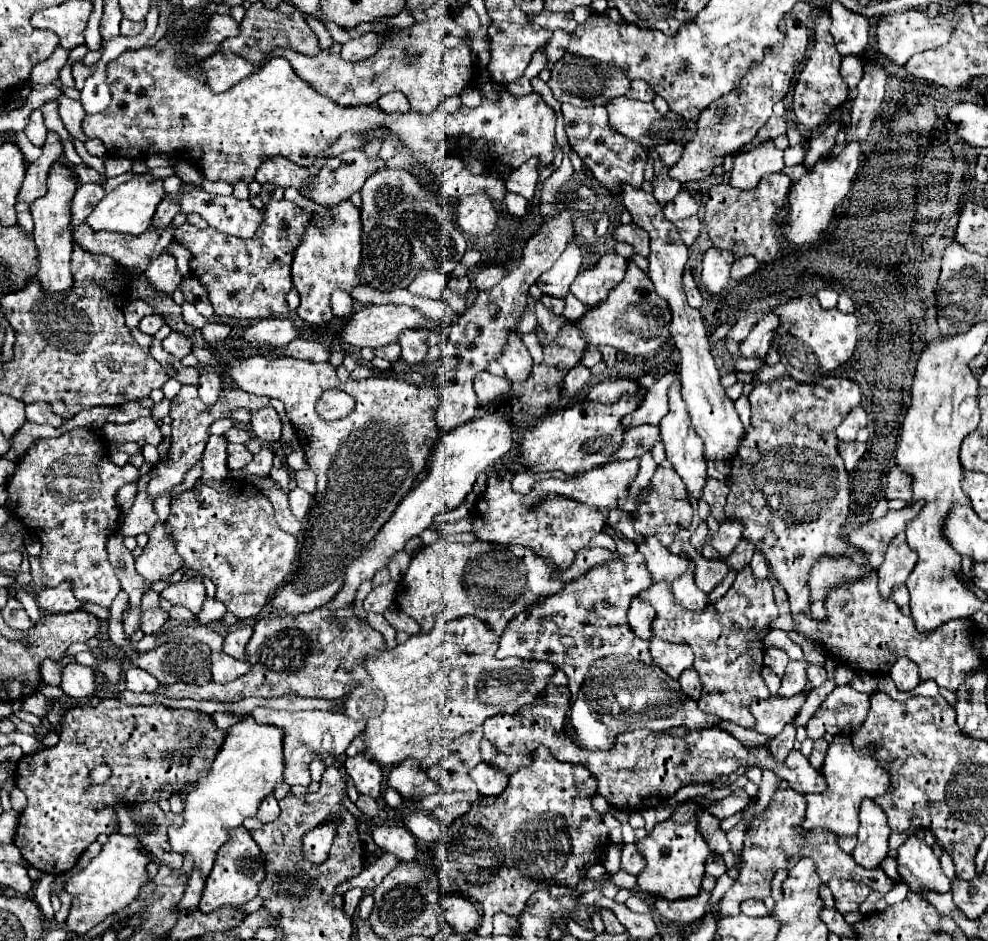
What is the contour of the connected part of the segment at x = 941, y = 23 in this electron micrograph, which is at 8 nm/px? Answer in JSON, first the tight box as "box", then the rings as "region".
{"box":[875,5,959,65],"region":[[[955,5],[947,15],[937,15],[933,19],[929,19],[919,9],[883,15],[877,21],[877,43],[875,43],[877,61],[885,59],[887,63],[893,63],[893,65],[905,65],[907,59],[913,53],[921,53],[921,51],[927,51],[927,49],[933,49],[933,47],[939,47],[941,43],[945,43],[949,39],[949,35],[951,35],[949,23],[953,21],[953,15],[955,15],[955,9],[957,7],[959,5]]]}

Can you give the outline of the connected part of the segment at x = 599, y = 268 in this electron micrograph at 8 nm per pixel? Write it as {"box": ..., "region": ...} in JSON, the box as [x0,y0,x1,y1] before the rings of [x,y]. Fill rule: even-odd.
{"box":[571,255,627,305],"region":[[[603,255],[595,267],[581,271],[571,283],[571,293],[585,305],[599,305],[607,299],[609,291],[621,283],[627,271],[627,261],[621,255]]]}

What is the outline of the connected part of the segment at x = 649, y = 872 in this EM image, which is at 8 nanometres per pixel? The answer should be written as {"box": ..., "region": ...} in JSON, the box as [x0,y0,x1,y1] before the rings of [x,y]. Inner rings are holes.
{"box":[637,789,749,899],"region":[[[739,789],[733,791],[729,797],[723,797],[721,801],[685,801],[669,819],[663,823],[657,823],[655,829],[641,841],[637,841],[637,849],[641,855],[647,859],[647,867],[637,875],[637,885],[639,889],[649,895],[649,897],[665,897],[665,899],[685,899],[685,897],[695,897],[701,889],[701,879],[703,879],[703,865],[705,859],[709,857],[709,843],[701,837],[701,831],[697,829],[697,811],[705,809],[713,813],[715,819],[725,819],[735,813],[739,813],[745,805],[749,803],[749,795]]]}

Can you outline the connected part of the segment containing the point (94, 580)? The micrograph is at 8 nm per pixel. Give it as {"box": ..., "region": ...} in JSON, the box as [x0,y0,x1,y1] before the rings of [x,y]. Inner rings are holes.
{"box":[7,429,139,607],"region":[[[73,429],[71,433],[65,433],[65,435],[61,435],[61,437],[39,439],[39,441],[37,441],[37,447],[35,447],[35,449],[29,449],[29,451],[25,453],[23,461],[17,463],[15,475],[13,475],[11,481],[7,483],[7,495],[9,495],[9,497],[7,497],[7,507],[13,507],[11,513],[13,513],[17,519],[21,519],[21,523],[23,523],[25,527],[29,527],[33,533],[37,533],[37,537],[39,537],[39,543],[41,543],[39,561],[41,561],[41,567],[43,567],[43,577],[41,577],[41,579],[43,579],[45,587],[57,587],[57,585],[63,583],[65,579],[71,579],[71,581],[73,581],[73,591],[75,591],[77,599],[81,599],[81,601],[91,601],[91,603],[97,603],[97,605],[103,605],[103,607],[109,607],[109,605],[111,605],[111,601],[113,601],[115,595],[119,593],[121,585],[119,585],[119,579],[117,579],[117,575],[115,575],[115,571],[113,571],[113,567],[111,567],[111,563],[109,563],[105,543],[107,543],[107,537],[118,530],[117,523],[121,511],[116,502],[117,491],[121,485],[131,483],[131,481],[137,481],[137,477],[139,477],[139,469],[137,469],[135,465],[131,465],[131,463],[127,463],[127,465],[123,465],[123,467],[117,467],[117,465],[107,457],[107,454],[104,453],[104,441],[99,435],[95,435],[95,433],[89,431],[89,429]]]}

